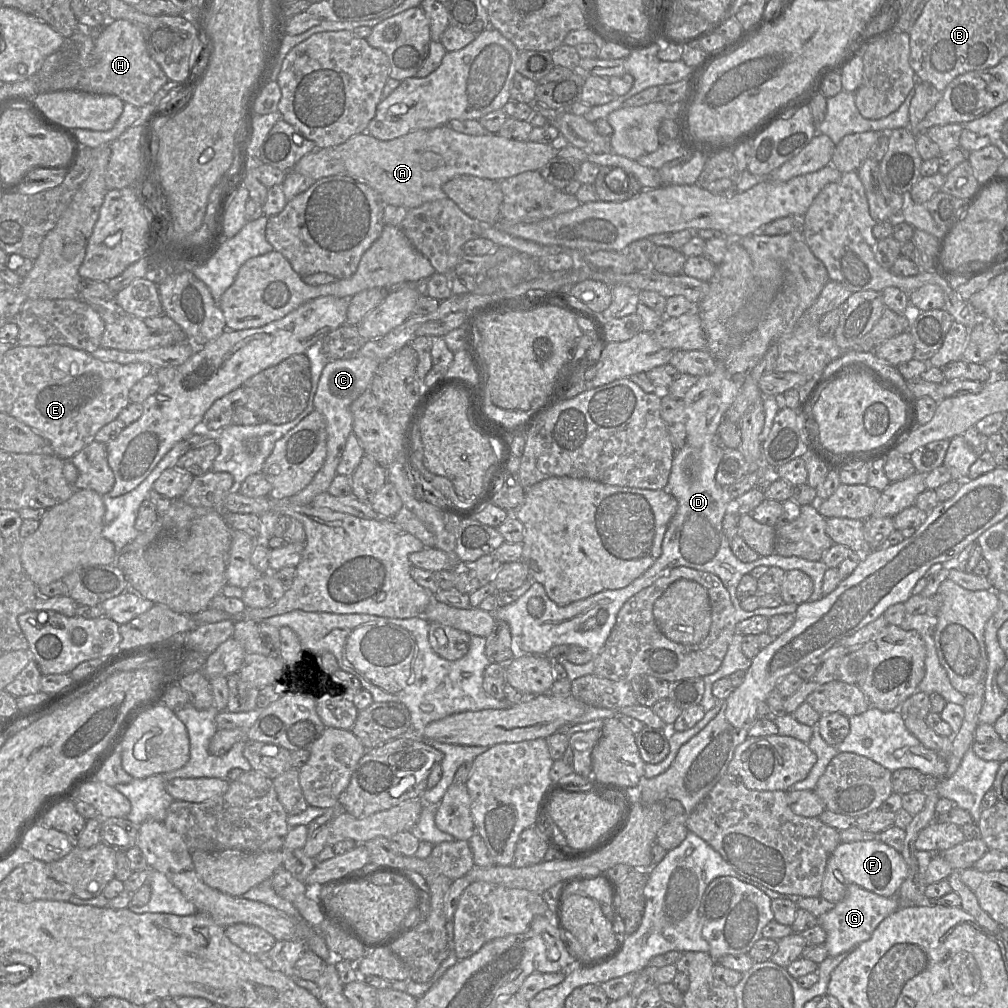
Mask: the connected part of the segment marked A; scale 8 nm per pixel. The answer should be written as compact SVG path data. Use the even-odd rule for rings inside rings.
M448 125L415 130L389 141L378 140L365 131L352 136L344 143L333 147L333 149L335 157L343 161L347 175L374 189L385 205L400 206L408 210L431 201L446 198L443 185L457 176L472 175L501 182L523 172L540 171L556 156L556 149L551 144L532 142L530 140L517 141L492 133L472 136L456 132Z

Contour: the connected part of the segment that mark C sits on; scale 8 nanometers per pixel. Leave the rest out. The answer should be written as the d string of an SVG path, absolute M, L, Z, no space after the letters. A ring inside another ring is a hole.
M363 356L328 361L324 367L314 397L314 406L315 410L320 412L326 421L327 454L322 467L315 474L310 484L299 493L288 498L291 503L309 505L316 495L328 491L332 480L337 475L337 466L341 461L348 436L352 433L351 404L369 389L380 363L375 359Z

